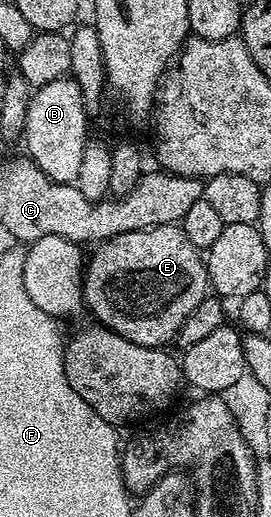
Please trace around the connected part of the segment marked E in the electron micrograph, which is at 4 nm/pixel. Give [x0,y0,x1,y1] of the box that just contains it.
[83,225,210,347]

